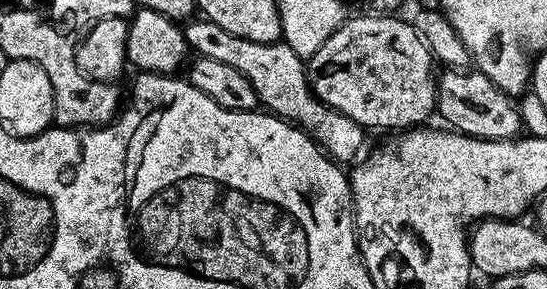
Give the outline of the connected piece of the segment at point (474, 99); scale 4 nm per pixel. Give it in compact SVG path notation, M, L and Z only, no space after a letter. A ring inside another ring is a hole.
M478 70L440 71L435 89L435 106L437 116L447 123L444 125L464 136L476 136L478 140L513 140L524 131L520 105Z

